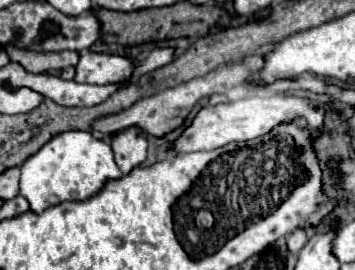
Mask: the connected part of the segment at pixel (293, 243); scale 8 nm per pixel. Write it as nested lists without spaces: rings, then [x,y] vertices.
[[[295,229],[295,231],[287,237],[287,249],[289,249],[291,253],[299,253],[301,247],[305,245],[305,241],[307,241],[305,231],[303,231],[303,229]]]

